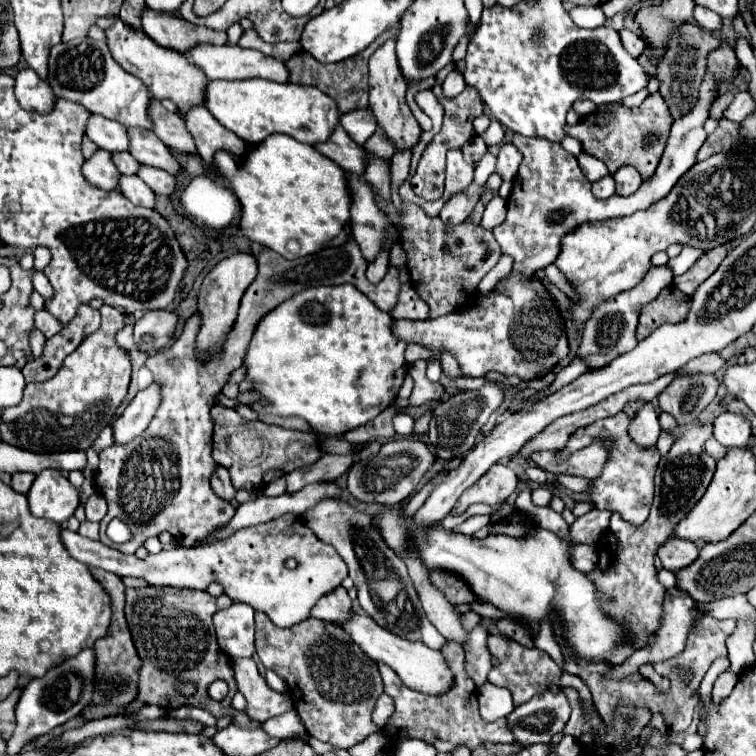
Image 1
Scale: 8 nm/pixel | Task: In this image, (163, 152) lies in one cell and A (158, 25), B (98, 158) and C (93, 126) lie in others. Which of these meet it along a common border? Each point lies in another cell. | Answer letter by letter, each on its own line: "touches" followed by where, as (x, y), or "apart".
A: apart
B: apart
C: touches (127, 138)

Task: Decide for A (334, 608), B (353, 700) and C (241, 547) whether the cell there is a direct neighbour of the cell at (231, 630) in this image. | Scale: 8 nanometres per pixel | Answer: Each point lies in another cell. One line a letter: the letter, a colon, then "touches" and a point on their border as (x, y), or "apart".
A: apart
B: touches (254, 631)
C: touches (245, 602)

